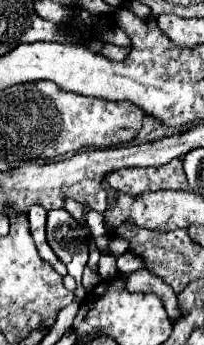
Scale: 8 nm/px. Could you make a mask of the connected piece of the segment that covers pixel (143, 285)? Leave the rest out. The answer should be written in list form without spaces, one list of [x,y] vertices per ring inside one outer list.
[[[143,269],[143,271],[131,273],[131,275],[127,275],[125,283],[127,283],[129,291],[155,293],[163,301],[163,305],[165,305],[167,315],[169,315],[171,321],[177,321],[177,315],[181,315],[181,309],[177,307],[177,295],[175,295],[175,291],[163,279],[159,279],[157,275],[153,275],[151,271]]]

